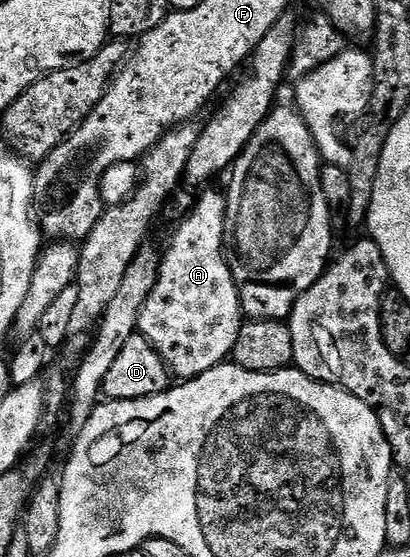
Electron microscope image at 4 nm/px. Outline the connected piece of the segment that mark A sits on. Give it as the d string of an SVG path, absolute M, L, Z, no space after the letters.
M207 192L195 204L195 209L180 222L175 228L175 233L171 236L171 241L167 244L167 253L162 253L159 261L159 275L155 277L155 285L149 294L141 311L139 311L139 323L137 327L138 335L143 336L151 344L153 350L158 354L163 363L167 365L170 375L180 381L192 380L195 376L205 374L205 370L213 370L217 365L224 363L230 357L233 346L237 342L237 334L243 329L245 317L241 303L241 289L235 283L231 271L227 266L227 257L223 251L223 227L225 226L225 214L227 213L227 201L224 193Z

